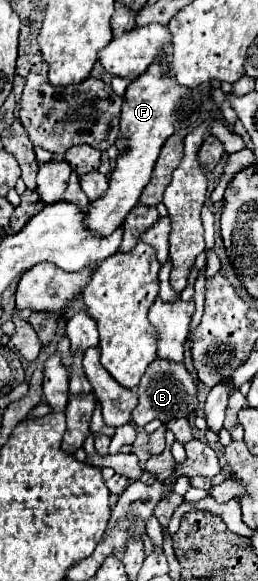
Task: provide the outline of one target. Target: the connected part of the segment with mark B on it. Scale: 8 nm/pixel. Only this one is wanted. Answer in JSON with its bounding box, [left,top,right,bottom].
[133,359,199,427]

